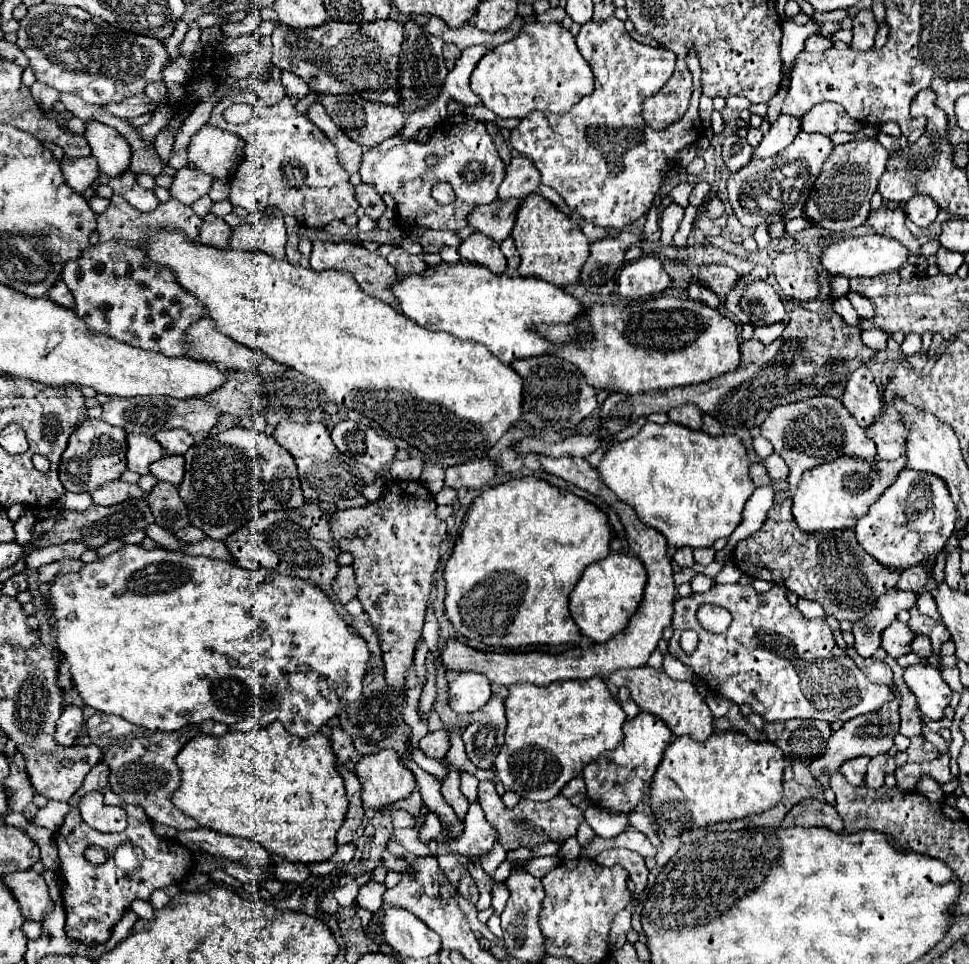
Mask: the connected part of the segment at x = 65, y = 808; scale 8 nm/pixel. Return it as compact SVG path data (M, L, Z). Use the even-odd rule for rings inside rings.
M49 800L45 808L41 808L33 818L31 822L35 826L43 826L43 828L49 828L51 832L57 832L57 828L61 826L65 814L69 812L69 804L67 802L53 802Z

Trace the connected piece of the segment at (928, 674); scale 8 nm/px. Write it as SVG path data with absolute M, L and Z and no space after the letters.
M909 666L905 668L905 682L909 690L917 696L919 710L929 720L943 720L945 708L951 702L951 688L941 678L939 670L933 666Z

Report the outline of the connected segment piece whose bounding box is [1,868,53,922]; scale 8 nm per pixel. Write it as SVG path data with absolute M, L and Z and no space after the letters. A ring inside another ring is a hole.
M33 868L17 874L7 874L1 878L1 882L11 890L21 908L21 914L25 914L27 920L41 922L43 916L53 908L49 888Z

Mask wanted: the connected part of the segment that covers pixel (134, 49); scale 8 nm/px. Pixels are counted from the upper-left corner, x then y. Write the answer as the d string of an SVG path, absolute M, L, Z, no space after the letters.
M41 2L31 6L19 24L17 46L29 58L35 78L59 92L75 92L95 106L123 102L127 96L145 92L147 84L163 82L161 70L171 62L161 40L131 34L81 8Z

